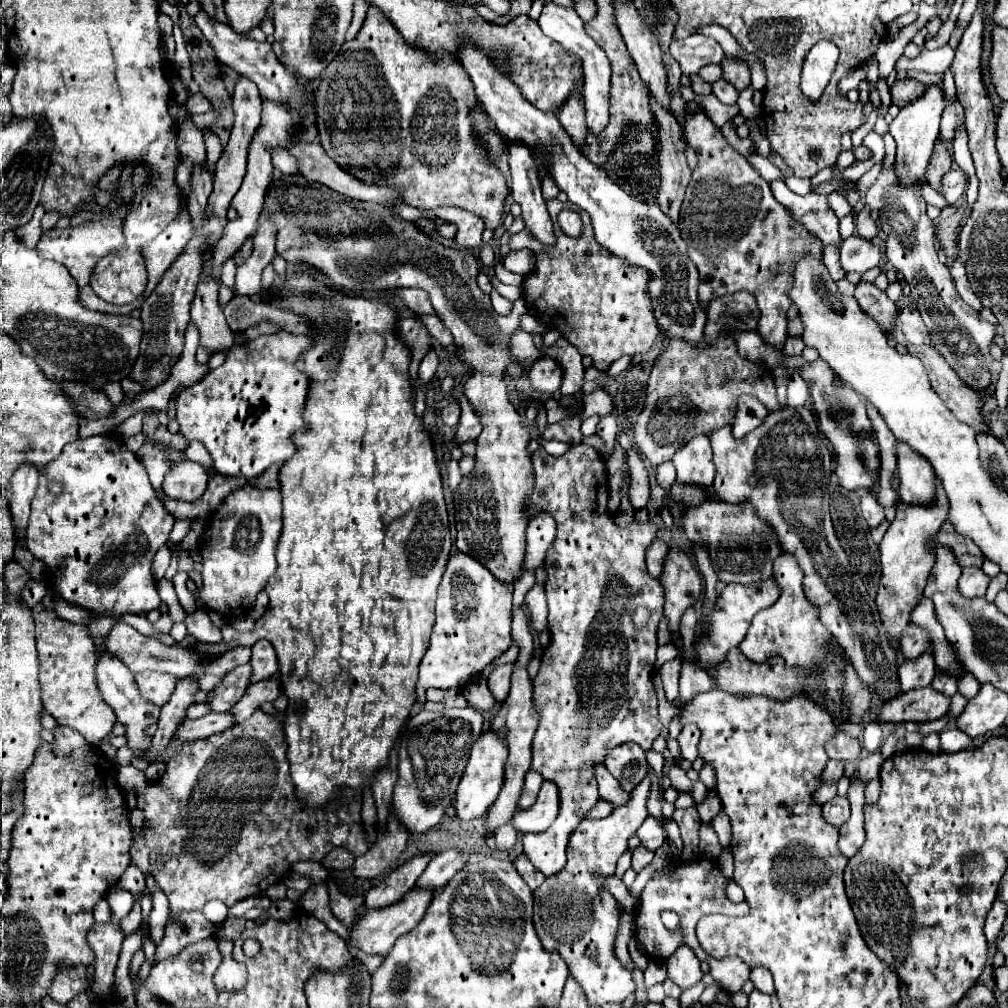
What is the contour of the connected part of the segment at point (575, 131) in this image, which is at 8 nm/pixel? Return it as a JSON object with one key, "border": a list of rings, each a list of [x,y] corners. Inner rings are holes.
{"border":[[[575,93],[563,109],[559,109],[559,121],[563,129],[571,135],[575,147],[583,147],[583,139],[587,139],[587,125],[585,125],[585,107],[581,101],[581,95]]]}

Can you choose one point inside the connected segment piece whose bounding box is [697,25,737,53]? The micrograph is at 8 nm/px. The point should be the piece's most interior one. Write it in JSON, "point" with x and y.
{"point":[722,36]}

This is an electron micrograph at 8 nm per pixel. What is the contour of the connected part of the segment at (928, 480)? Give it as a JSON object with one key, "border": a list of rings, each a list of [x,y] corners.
{"border":[[[897,443],[897,471],[899,471],[899,497],[905,505],[933,507],[937,493],[937,479],[931,463],[917,455],[905,443]]]}

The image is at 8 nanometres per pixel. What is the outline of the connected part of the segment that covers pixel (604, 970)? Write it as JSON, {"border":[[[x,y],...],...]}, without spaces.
{"border":[[[645,777],[631,801],[617,807],[607,819],[585,819],[571,835],[567,847],[567,865],[559,875],[551,875],[533,891],[533,925],[543,949],[559,953],[567,963],[571,977],[581,985],[589,1007],[625,1001],[635,991],[633,973],[619,961],[615,941],[619,935],[621,909],[613,895],[603,887],[603,879],[613,877],[619,857],[627,851],[627,839],[637,833],[645,821],[645,801],[649,793],[649,777]]]}

